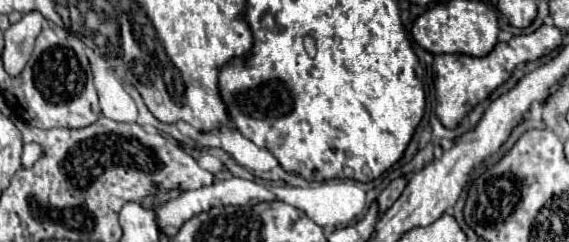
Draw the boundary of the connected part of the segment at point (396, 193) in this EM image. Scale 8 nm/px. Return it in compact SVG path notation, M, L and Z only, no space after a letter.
M397 178L397 180L393 180L393 182L391 182L391 184L389 184L381 194L379 194L379 198L377 198L379 214L383 214L389 206L393 206L393 202L401 196L405 184L407 184L407 178Z

